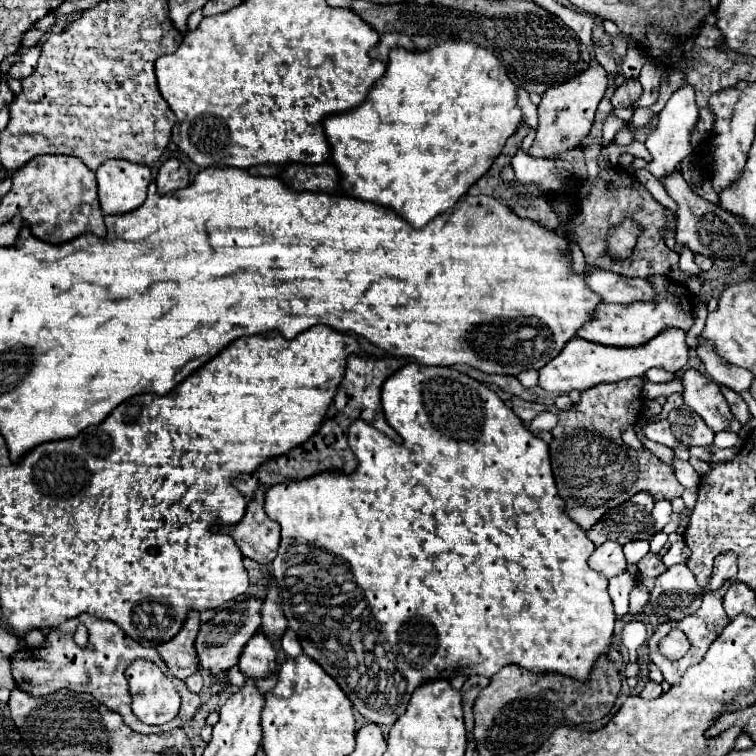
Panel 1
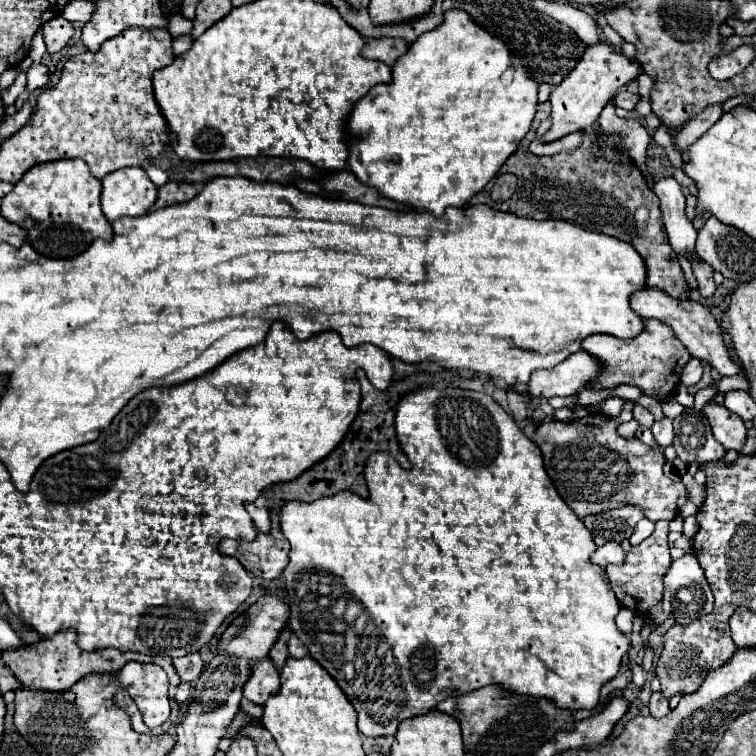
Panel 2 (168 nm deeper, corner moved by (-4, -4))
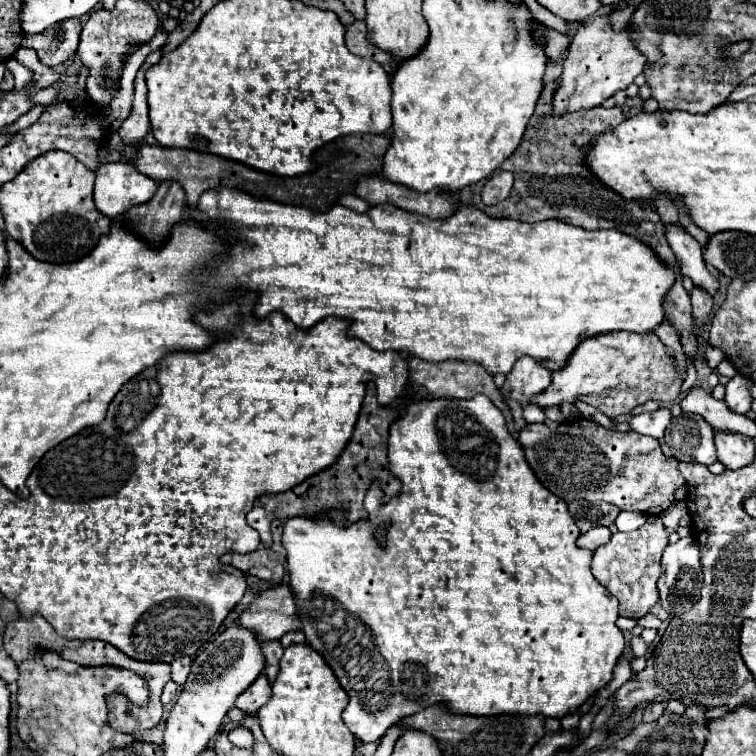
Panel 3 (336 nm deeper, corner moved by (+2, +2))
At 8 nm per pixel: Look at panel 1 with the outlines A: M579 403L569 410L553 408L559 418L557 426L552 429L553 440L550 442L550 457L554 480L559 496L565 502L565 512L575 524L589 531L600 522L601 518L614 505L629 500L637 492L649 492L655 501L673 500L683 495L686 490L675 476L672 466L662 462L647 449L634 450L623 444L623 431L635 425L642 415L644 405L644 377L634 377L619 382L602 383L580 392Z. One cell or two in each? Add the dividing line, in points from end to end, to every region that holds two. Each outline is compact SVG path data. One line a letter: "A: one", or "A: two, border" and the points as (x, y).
A: one

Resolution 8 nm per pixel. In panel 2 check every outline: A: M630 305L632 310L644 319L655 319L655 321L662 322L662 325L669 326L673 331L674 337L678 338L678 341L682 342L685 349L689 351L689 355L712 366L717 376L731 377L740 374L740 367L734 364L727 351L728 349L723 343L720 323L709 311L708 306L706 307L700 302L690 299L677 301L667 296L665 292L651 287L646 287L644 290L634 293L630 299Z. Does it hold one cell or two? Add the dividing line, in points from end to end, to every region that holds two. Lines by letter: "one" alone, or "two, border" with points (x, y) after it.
A: one

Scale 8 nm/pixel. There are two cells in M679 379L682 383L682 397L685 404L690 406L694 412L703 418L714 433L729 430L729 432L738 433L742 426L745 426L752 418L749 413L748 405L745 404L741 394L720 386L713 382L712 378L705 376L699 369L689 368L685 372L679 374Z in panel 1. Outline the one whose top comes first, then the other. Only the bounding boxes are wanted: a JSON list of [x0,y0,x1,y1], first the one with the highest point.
[[679,368,742,433],[720,386,752,426]]

